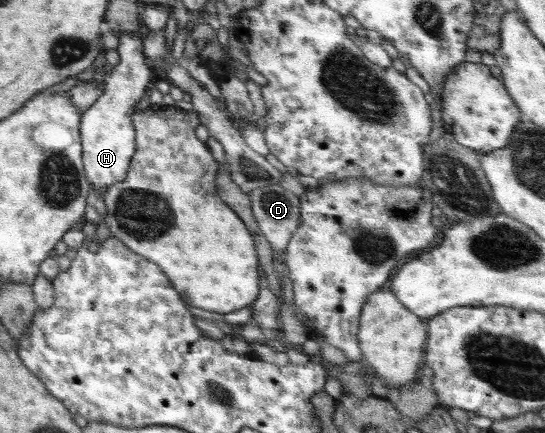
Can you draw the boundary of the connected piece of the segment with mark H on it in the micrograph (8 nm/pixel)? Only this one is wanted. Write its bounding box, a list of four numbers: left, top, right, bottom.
[81,29,152,194]

